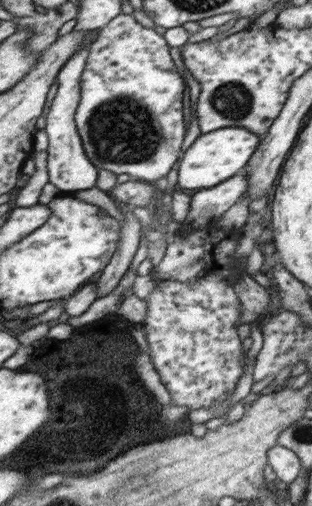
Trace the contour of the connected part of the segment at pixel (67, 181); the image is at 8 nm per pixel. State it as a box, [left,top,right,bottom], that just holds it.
[44,42,99,194]

